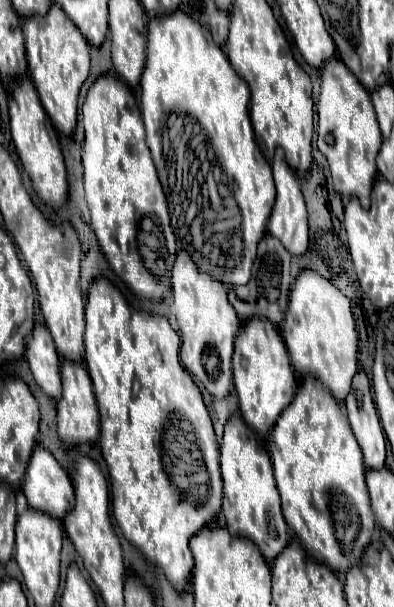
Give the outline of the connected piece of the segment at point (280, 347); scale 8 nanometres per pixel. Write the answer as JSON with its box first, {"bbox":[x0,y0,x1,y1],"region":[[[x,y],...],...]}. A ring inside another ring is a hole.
{"bbox":[232,319,296,437],"region":[[[248,319],[248,323],[242,325],[234,341],[232,369],[242,417],[248,427],[252,427],[260,437],[266,437],[284,407],[294,399],[296,391],[290,355],[274,323],[266,323],[266,319]]]}

